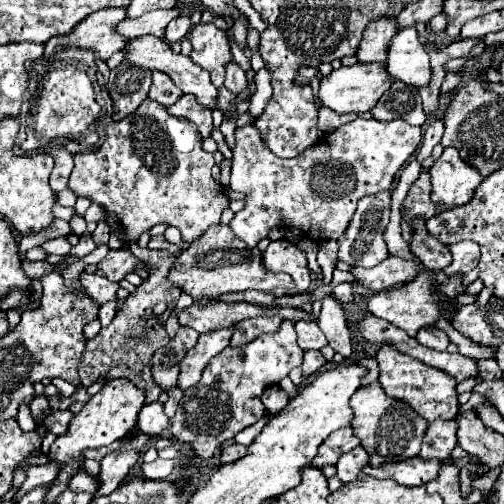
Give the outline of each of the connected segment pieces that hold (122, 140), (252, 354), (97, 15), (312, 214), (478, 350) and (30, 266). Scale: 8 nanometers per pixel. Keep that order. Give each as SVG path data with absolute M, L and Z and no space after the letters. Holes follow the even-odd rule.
M146 98L132 116L108 124L108 136L98 150L74 156L74 170L68 188L78 196L90 196L94 204L116 214L130 240L138 240L142 232L166 222L176 226L186 242L192 242L202 236L208 226L220 224L220 214L228 208L224 188L210 176L212 166L214 158L202 148L202 136L196 126L184 118L170 116L162 104Z
M284 320L276 334L264 334L244 346L224 348L208 362L200 382L184 392L178 402L176 416L170 420L172 438L190 444L200 458L212 458L226 440L234 438L238 432L256 424L264 416L266 410L260 400L262 392L270 384L278 384L292 368L300 366L302 354L304 352L296 344L294 322L290 320ZM190 412L196 412L196 422Z
M104 8L84 18L70 34L54 36L44 44L44 54L50 56L58 48L84 48L94 50L102 60L108 60L114 52L126 48L130 38L124 38L116 32L116 24L126 18L126 8Z
M356 118L326 138L332 142L318 142L300 156L284 160L264 148L256 126L246 124L236 130L230 188L246 194L246 208L234 214L230 228L250 248L276 226L298 228L314 240L332 240L344 234L356 212L356 202L366 194L390 188L396 172L420 146L422 128L400 118L390 122Z
M438 322L435 324L436 328L440 328L440 330L444 330L448 336L450 336L450 342L452 344L456 344L458 346L458 352L462 354L462 356L466 356L466 358L472 358L472 360L486 360L486 358L494 358L492 356L492 352L494 352L494 348L492 346L480 346L480 344L474 344L474 342L470 342L470 340L466 340L460 332L456 332L454 328L452 328L452 324L450 322Z
M20 256L20 260L22 263L22 268L30 280L36 278L41 281L42 277L52 271L55 267L54 265L43 261L30 261L26 258L26 256Z

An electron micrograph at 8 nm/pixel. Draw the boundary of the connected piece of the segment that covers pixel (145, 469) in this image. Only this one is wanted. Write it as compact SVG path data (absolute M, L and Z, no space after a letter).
M156 458L156 460L150 462L150 464L142 464L140 466L142 474L150 480L162 480L162 478L168 478L174 470L174 460L162 460L162 458Z

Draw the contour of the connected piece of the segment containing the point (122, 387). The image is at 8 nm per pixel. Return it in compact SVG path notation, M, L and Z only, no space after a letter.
M114 378L114 380L106 382L104 388L96 396L92 396L88 404L84 404L84 408L72 418L68 434L58 436L56 442L50 448L50 458L62 464L60 474L52 482L50 492L46 496L50 502L54 502L60 492L64 492L64 486L68 484L72 474L76 474L80 470L80 466L82 466L82 450L84 448L108 446L108 444L124 438L136 426L136 418L138 418L140 408L144 406L144 398L146 398L144 392L140 392L140 388L136 388L132 384L132 380Z

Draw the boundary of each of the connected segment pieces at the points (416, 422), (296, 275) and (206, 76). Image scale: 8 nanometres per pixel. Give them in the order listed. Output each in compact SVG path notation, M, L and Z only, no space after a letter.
M380 382L360 386L352 394L350 404L354 410L354 418L352 418L350 426L354 428L354 434L362 440L364 450L368 454L372 454L370 466L380 466L386 462L386 458L380 454L418 454L420 452L420 444L422 444L424 432L428 428L428 422L422 416L418 416L402 400L386 396Z
M282 238L282 240L272 240L272 242L268 244L268 248L266 248L266 252L264 252L264 266L266 266L268 270L272 270L272 272L282 272L282 270L286 270L286 274L292 276L296 288L302 290L302 292L308 292L310 286L312 286L310 268L308 268L308 262L306 262L306 254L304 254L294 242L290 242L290 240L286 240L286 238Z
M140 36L140 38L134 38L128 48L124 50L128 54L128 62L134 64L134 66L142 66L142 68L150 68L150 70L160 70L164 74L168 74L172 78L172 82L184 92L184 94L192 94L204 108L210 108L210 110L216 110L216 100L218 100L218 90L214 88L214 84L210 82L210 72L206 72L204 68L200 68L198 64L194 64L188 56L182 56L182 54L174 54L170 50L170 46L162 40L162 38L156 38L156 36Z

